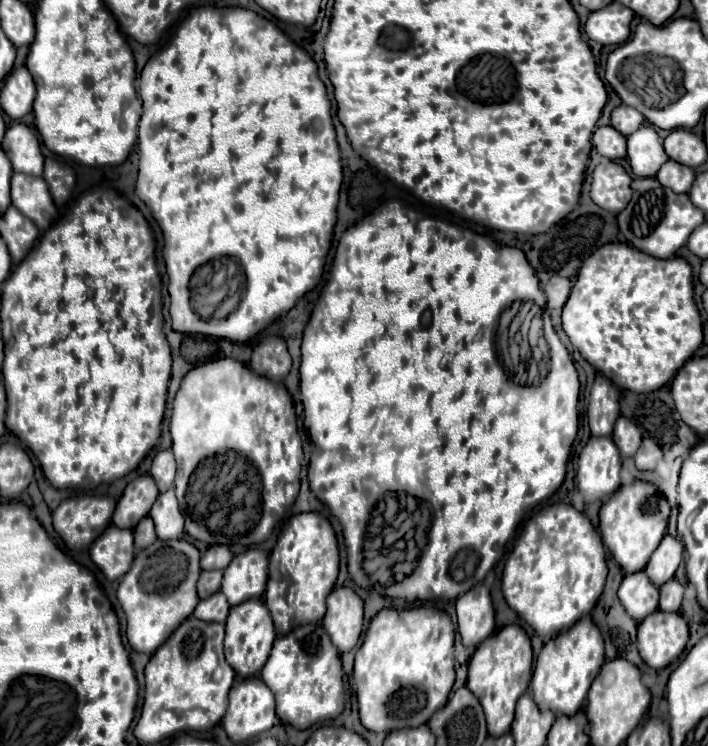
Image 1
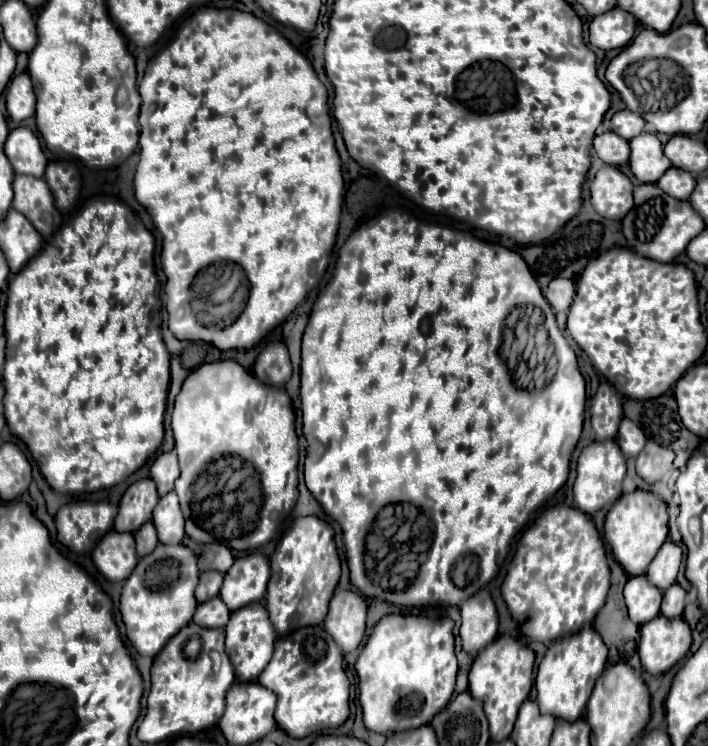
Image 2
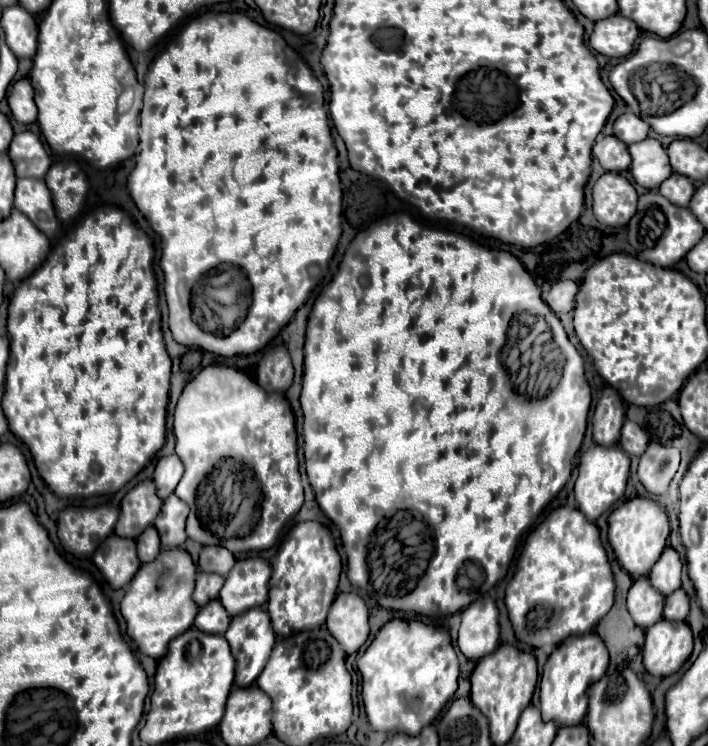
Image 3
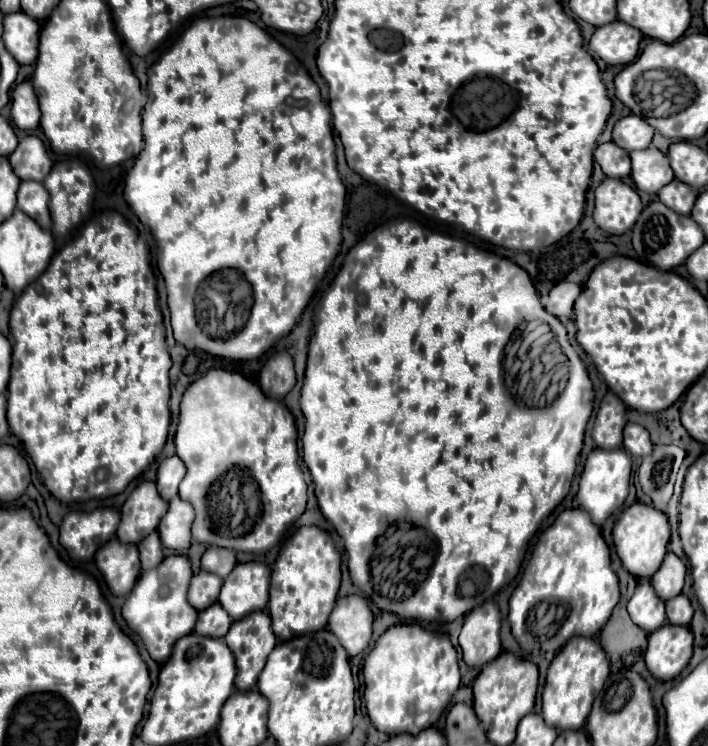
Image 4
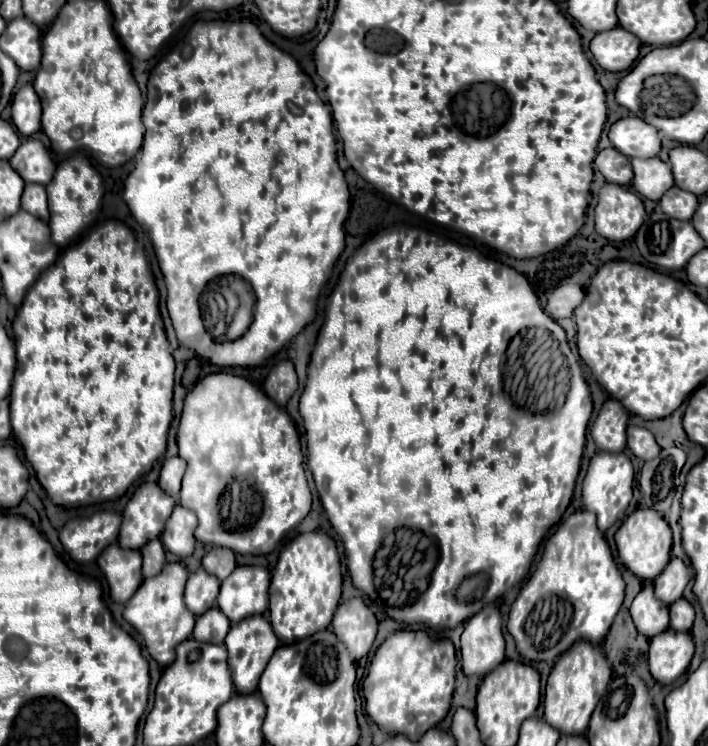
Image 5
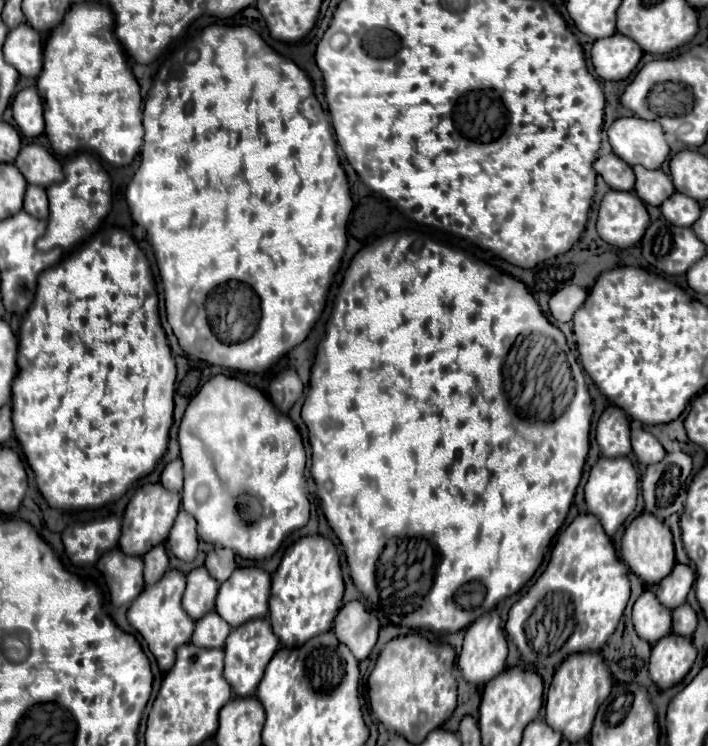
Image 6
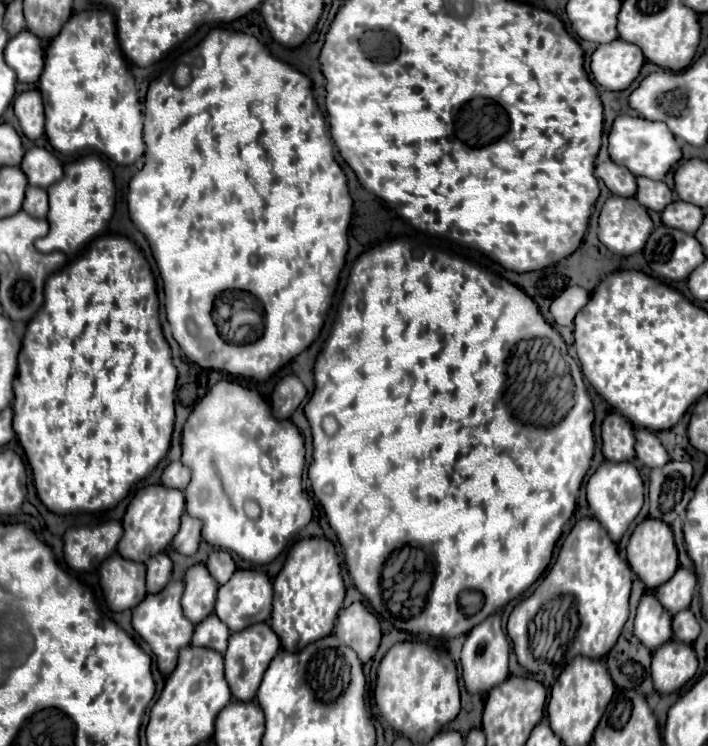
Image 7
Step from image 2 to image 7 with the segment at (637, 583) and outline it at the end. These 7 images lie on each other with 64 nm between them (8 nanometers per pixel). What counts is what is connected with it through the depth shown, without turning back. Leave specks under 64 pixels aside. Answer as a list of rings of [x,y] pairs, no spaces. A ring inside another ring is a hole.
[[[652,592],[640,600],[634,620],[634,634],[650,652],[672,640],[672,616]]]

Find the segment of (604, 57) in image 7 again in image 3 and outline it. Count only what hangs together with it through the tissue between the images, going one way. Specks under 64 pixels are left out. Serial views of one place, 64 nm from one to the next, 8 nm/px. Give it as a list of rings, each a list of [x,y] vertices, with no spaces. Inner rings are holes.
[[[614,14],[596,22],[590,36],[590,46],[606,58],[626,58],[636,50],[638,36],[640,28],[632,20],[622,14]]]

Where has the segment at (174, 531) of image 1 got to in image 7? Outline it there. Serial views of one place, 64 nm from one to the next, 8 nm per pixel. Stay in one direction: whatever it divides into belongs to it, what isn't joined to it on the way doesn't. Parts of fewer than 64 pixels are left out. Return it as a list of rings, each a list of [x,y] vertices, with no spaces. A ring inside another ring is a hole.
[[[184,514],[182,516],[182,524],[180,524],[180,530],[172,542],[174,550],[184,554],[184,556],[192,556],[198,552],[198,546],[200,546],[200,540],[202,540],[202,524],[200,520]]]

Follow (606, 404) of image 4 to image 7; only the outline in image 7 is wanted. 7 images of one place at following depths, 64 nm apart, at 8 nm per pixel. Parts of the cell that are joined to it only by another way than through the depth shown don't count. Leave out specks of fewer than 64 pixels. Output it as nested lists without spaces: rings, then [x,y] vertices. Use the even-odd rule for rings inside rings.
[[[608,414],[602,422],[602,452],[610,462],[628,462],[634,452],[634,428],[622,414]]]

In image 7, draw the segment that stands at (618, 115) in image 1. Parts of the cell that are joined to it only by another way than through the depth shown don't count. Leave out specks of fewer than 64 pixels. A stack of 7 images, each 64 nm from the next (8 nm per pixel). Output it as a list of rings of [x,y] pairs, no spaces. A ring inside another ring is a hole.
[[[618,116],[608,136],[608,154],[618,166],[626,166],[634,176],[648,176],[650,180],[664,180],[682,160],[682,148],[664,122],[644,120],[640,116]]]

